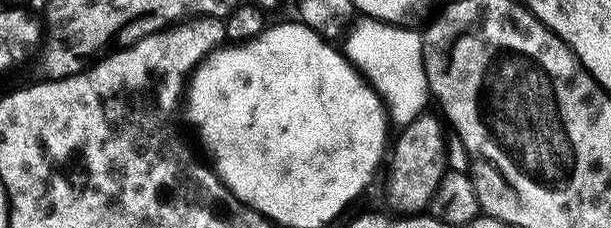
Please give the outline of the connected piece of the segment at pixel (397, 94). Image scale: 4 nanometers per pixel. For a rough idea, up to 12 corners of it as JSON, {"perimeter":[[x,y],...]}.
{"perimeter":[[364,16],[342,50],[406,127],[430,95],[419,29]]}

